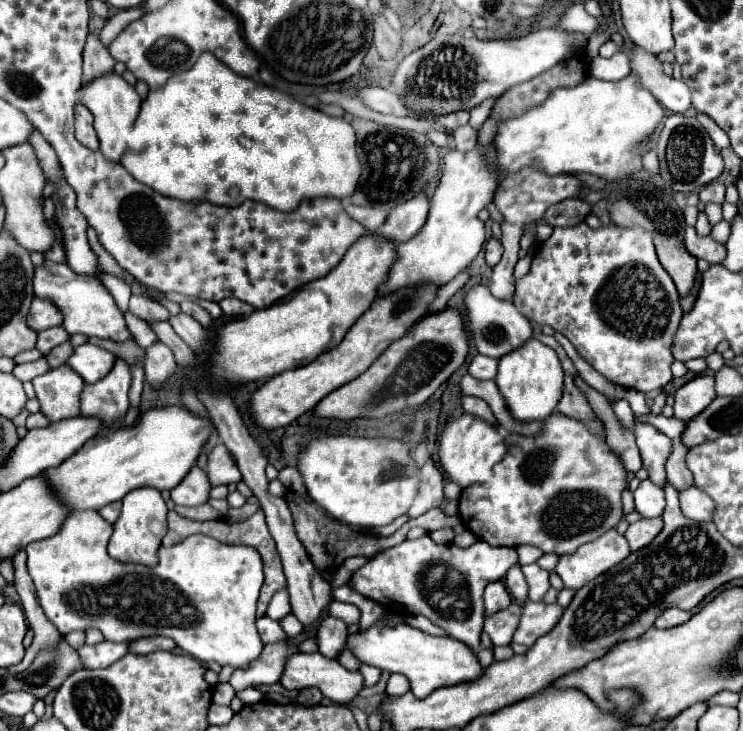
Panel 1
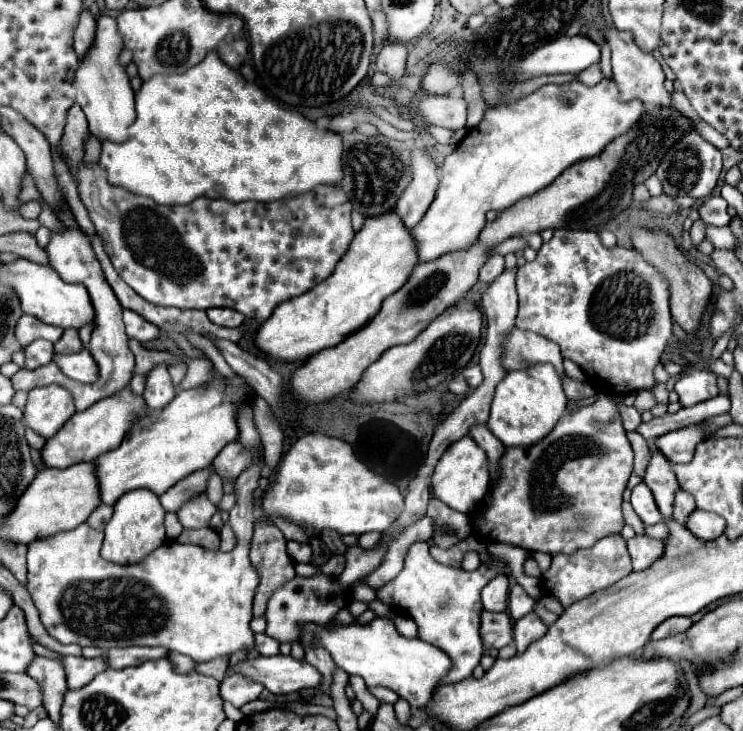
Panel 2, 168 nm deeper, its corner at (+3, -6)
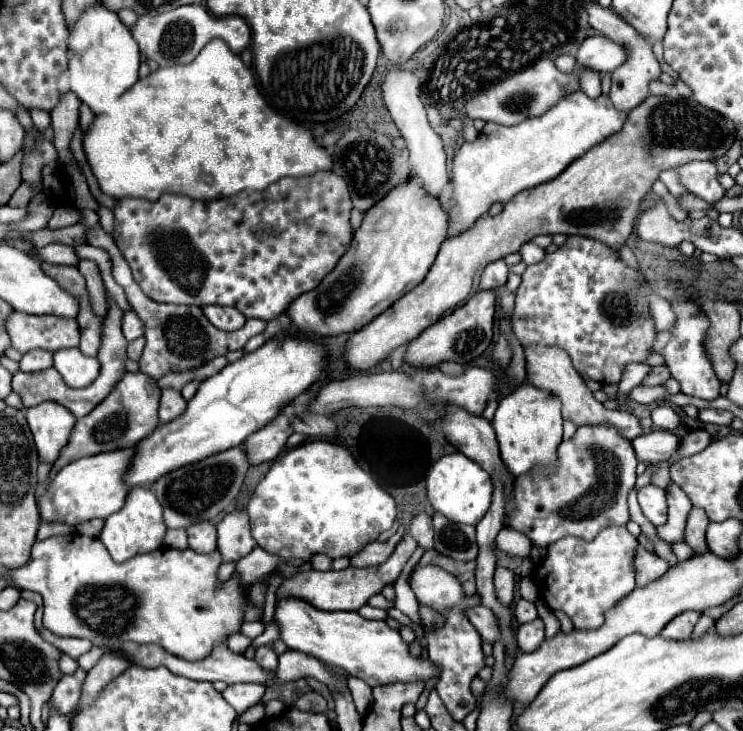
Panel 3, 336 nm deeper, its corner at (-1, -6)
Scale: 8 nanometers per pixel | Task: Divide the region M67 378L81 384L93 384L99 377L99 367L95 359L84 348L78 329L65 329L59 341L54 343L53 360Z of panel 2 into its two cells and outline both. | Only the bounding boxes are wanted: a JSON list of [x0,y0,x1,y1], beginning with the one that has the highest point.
[[54,329,84,354],[52,348,99,384]]

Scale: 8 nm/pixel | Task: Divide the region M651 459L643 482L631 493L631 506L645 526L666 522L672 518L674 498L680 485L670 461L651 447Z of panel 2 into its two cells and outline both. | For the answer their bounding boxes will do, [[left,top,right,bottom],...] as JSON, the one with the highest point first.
[[642,447,680,522],[631,482,662,526]]

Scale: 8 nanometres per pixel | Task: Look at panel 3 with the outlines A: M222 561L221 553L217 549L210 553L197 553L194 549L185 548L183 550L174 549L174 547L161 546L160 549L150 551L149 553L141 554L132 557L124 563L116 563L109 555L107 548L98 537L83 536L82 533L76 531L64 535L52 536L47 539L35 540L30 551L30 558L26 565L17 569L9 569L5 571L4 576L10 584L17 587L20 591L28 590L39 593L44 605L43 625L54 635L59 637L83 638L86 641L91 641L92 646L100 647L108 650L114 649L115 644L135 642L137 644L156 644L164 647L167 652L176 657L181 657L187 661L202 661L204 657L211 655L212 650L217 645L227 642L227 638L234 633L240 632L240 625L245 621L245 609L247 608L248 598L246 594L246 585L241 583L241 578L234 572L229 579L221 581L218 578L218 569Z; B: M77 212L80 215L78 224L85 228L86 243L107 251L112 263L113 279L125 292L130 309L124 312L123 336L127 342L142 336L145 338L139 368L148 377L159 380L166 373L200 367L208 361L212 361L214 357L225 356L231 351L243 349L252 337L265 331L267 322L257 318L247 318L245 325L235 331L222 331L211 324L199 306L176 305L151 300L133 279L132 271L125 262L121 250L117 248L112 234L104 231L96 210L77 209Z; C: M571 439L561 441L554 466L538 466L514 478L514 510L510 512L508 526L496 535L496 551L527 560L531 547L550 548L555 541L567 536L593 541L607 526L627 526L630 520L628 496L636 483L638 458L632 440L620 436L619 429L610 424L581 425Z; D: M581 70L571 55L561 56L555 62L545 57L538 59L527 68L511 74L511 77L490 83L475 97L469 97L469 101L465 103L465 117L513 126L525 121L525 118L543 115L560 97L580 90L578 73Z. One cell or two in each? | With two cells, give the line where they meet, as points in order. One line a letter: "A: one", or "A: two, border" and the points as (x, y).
A: one
B: two, border (130, 309), (142, 322), (144, 335)
C: two, border (508, 526), (522, 532), (532, 544)
D: two, border (554, 62), (554, 65), (565, 73), (572, 72), (576, 66)

